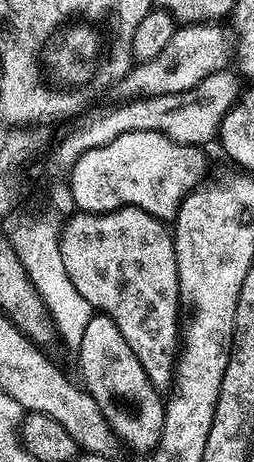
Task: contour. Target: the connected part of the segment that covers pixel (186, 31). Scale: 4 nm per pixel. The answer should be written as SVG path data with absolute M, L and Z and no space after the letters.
M214 23L184 24L176 27L165 50L148 55L144 60L147 61L144 64L136 63L117 81L120 101L184 92L209 78L209 74L224 71L229 64L229 40L223 37L222 30Z

